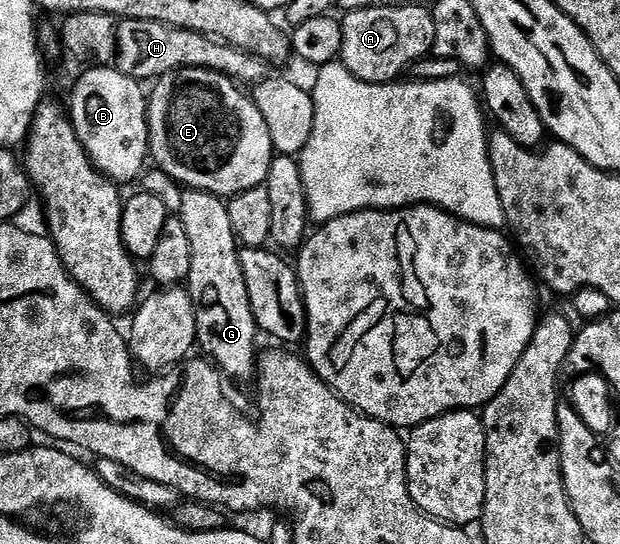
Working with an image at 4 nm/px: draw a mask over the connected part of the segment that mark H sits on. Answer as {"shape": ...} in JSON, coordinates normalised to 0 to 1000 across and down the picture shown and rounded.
{"shape":[[[195,35],[189,44],[189,97],[185,121],[205,142],[223,149],[252,149],[260,140],[297,123],[332,123],[369,140],[384,154],[413,156],[429,143],[429,110],[400,101],[371,79],[353,79],[302,53],[277,50],[242,35]]]}

